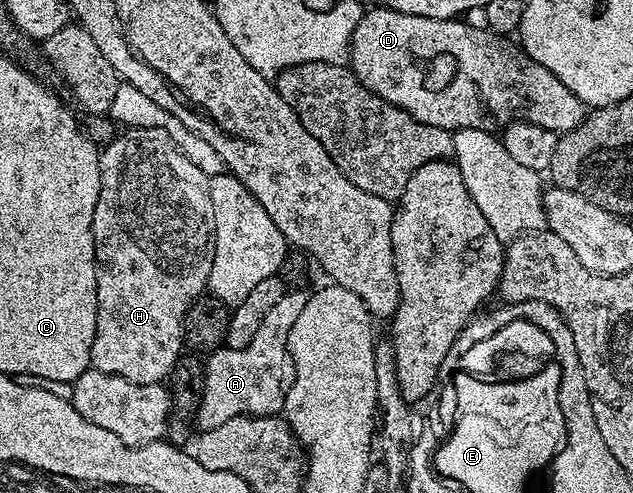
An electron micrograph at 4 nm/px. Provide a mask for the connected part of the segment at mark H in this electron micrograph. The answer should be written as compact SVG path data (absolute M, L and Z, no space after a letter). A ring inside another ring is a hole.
M157 128L121 131L115 140L103 145L100 154L100 189L92 229L98 322L94 330L91 367L139 384L167 381L182 355L186 310L208 287L215 250L209 176L202 174L202 170L178 150L170 134Z

